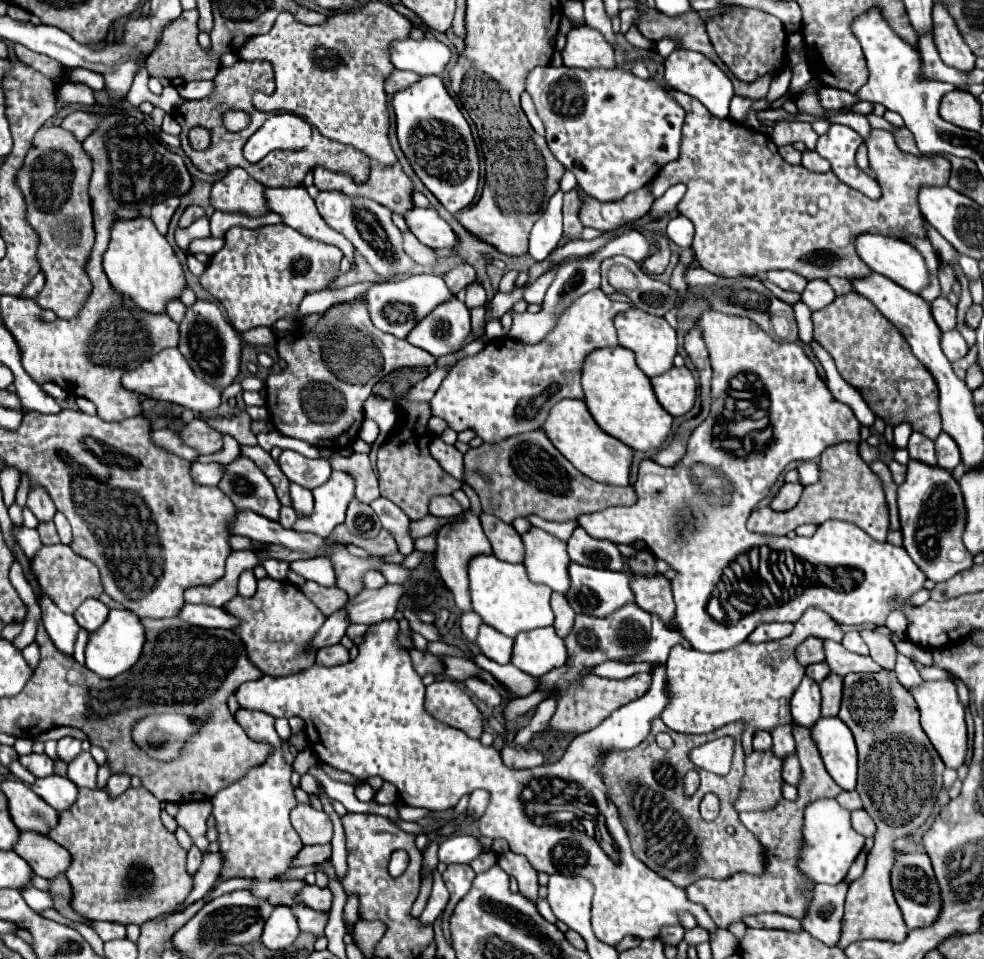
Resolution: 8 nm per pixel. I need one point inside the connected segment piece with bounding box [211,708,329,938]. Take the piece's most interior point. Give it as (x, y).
(257, 840)

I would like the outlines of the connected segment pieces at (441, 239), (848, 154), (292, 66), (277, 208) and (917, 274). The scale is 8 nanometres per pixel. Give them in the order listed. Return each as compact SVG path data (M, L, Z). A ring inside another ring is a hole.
M413 208L405 214L405 220L419 242L433 250L455 250L461 244L461 238L433 208Z
M831 124L829 132L819 136L817 152L829 160L831 170L841 182L875 200L881 196L879 184L875 184L875 180L855 164L855 152L861 142L863 138L853 128L843 124Z
M369 2L363 10L339 12L319 26L301 24L289 12L283 12L267 34L249 38L239 52L241 60L269 60L275 70L275 94L267 96L263 104L255 104L255 108L263 112L297 112L299 116L309 120L323 136L361 150L369 160L375 160L381 166L391 166L397 162L397 156L389 142L389 98L383 86L393 72L393 64L389 58L391 44L395 40L409 38L411 30L413 24L397 10L393 10L387 2Z
M305 186L269 188L267 196L269 196L269 210L281 214L287 226L295 228L297 232L313 240L339 246L349 260L353 258L353 244L325 224L325 220L317 212L315 200L307 194Z
M861 234L857 236L857 254L871 270L891 278L895 284L901 284L909 292L919 294L931 284L931 272L927 270L923 254L917 248L913 248L909 242L881 236L881 234Z

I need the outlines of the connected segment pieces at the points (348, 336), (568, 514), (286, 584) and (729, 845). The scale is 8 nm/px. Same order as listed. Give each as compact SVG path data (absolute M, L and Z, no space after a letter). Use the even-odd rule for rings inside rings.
M363 304L329 308L313 332L281 338L277 352L287 362L287 368L267 378L271 422L283 436L333 450L353 446L363 424L363 402L381 378L401 368L427 368L435 364L429 352L377 330Z
M543 430L521 434L509 440L503 440L501 444L481 444L479 448L471 448L463 456L465 462L465 484L471 486L483 506L483 512L489 512L497 516L503 522L513 522L519 516L541 516L545 520L553 522L567 522L577 520L581 514L591 514L597 510L605 510L609 506L631 506L637 502L637 494L631 486L611 486L595 482L587 476L583 476L547 438Z
M265 578L257 582L257 592L251 598L235 596L227 602L225 612L239 620L233 632L241 638L247 658L263 674L295 674L315 664L317 650L309 644L325 622L321 610L289 580Z
M655 720L653 732L637 748L611 752L601 768L601 774L609 784L611 800L617 804L623 824L631 836L631 844L637 858L643 860L649 868L653 868L653 872L657 872L659 876L671 880L681 888L687 888L689 884L705 876L725 880L737 872L761 874L765 870L765 848L761 846L757 836L753 836L741 824L739 812L735 810L735 800L741 794L741 778L745 774L745 754L741 748L743 730L745 730L743 722L731 722L717 732L689 736L669 730L663 724L663 720ZM659 732L667 732L673 736L675 746L671 750L661 750L657 746L655 736ZM727 734L735 738L733 764L727 776L701 770L691 762L689 752L693 748ZM689 770L697 770L701 776L701 786L693 796L685 796L683 786L685 772ZM707 792L717 794L725 804L721 808L721 814L713 822L705 822L699 814L699 802ZM727 826L735 826L733 836L727 834L725 830Z

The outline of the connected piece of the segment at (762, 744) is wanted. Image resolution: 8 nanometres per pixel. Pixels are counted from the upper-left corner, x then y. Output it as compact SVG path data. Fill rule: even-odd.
M757 732L755 738L753 738L753 750L757 752L769 752L773 746L773 740L771 740L771 734L769 732Z

